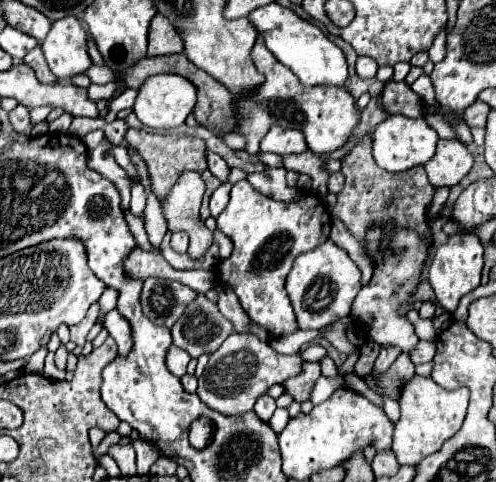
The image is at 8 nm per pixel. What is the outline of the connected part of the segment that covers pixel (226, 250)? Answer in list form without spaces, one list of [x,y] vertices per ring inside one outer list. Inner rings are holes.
[[[220,230],[214,232],[214,240],[220,244],[220,258],[228,258],[232,254],[232,242]]]

